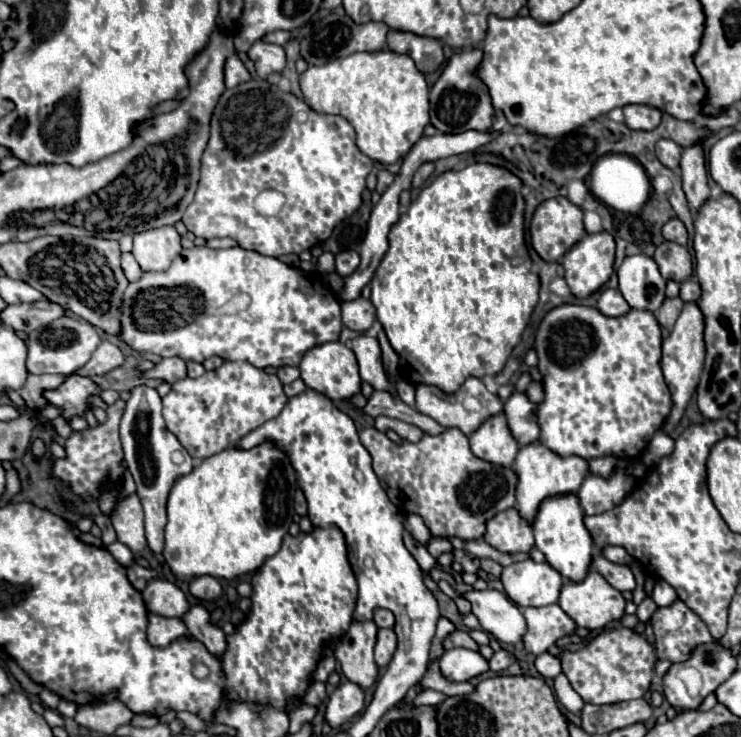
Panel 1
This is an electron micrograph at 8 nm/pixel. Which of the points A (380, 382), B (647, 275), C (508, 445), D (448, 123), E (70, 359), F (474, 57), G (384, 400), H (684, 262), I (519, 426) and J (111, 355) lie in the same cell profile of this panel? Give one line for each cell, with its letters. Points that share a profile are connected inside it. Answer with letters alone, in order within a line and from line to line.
A
B
C
D F
E
G
H
I
J

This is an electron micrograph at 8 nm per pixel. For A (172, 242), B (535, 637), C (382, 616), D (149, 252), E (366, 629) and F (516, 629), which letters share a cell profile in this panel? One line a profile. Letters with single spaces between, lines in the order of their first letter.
A D
B
C
E
F

